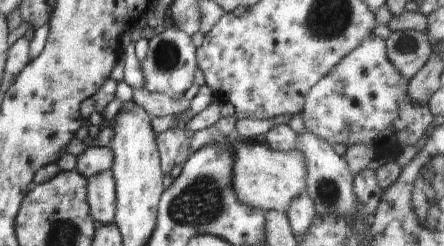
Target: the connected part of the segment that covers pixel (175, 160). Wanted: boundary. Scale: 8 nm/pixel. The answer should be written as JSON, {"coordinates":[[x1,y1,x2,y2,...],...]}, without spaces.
{"coordinates":[[182,122,178,126,173,126,155,135,160,157,160,166,164,175,170,174,175,164,176,166,184,164,191,155,188,148,190,142,192,142,194,132,188,132,184,126,185,123]]}

